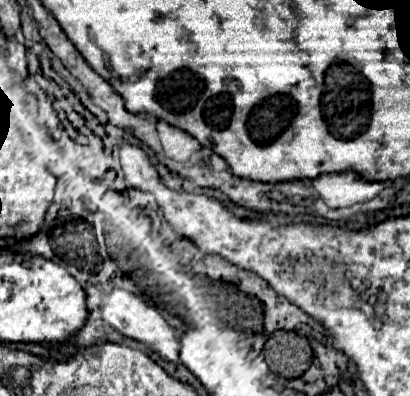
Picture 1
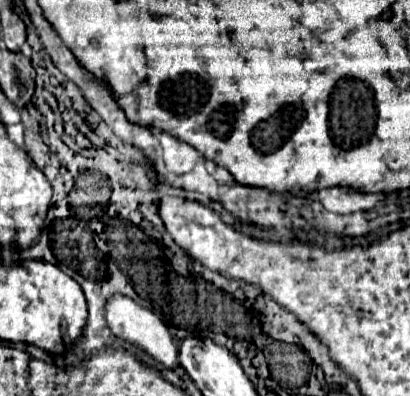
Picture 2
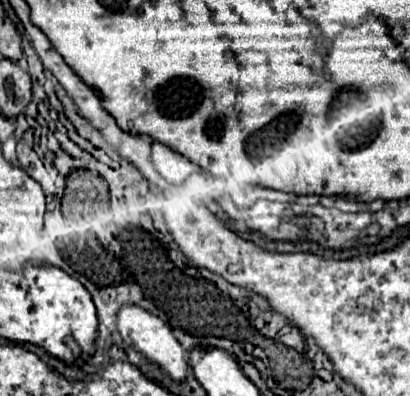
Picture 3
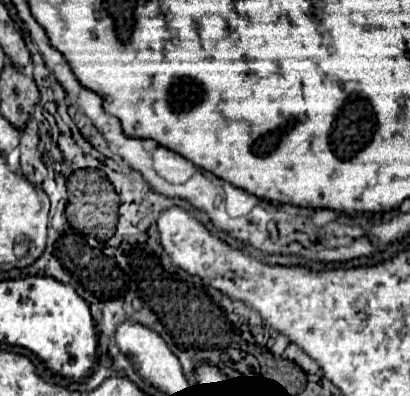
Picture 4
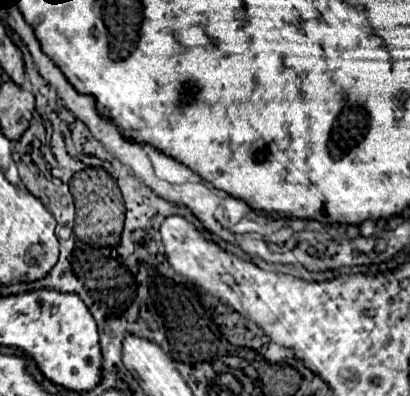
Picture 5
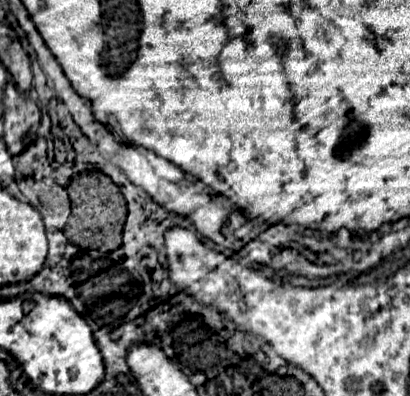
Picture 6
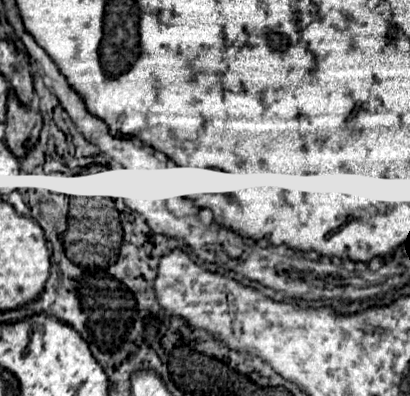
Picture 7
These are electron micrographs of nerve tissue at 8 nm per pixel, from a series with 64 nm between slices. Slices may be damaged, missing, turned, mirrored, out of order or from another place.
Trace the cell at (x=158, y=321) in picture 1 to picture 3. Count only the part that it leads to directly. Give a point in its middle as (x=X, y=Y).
(x=155, y=340)

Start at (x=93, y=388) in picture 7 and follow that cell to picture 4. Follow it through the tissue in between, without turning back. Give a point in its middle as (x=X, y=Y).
(x=39, y=313)

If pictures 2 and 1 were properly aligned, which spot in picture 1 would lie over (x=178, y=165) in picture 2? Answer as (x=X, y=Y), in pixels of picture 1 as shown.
(x=174, y=160)

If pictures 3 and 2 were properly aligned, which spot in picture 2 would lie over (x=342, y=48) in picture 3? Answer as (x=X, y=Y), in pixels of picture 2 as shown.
(x=348, y=46)

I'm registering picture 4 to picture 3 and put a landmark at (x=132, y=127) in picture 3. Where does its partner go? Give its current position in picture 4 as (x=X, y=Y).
(x=138, y=125)

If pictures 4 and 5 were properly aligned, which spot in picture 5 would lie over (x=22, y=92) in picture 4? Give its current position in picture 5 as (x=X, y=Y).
(x=17, y=94)

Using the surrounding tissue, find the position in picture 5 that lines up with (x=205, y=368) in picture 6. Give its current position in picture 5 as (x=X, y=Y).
(x=199, y=371)

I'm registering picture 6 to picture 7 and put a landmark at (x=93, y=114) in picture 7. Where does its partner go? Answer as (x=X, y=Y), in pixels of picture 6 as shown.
(x=92, y=124)

